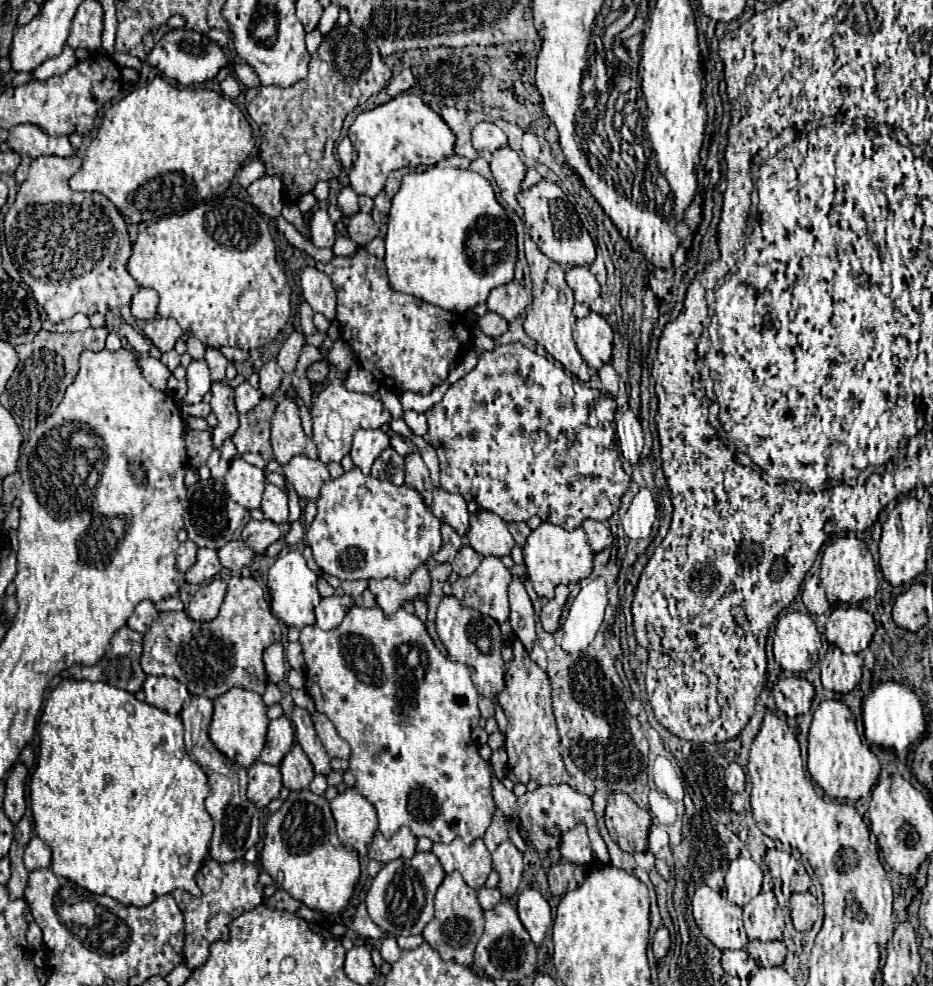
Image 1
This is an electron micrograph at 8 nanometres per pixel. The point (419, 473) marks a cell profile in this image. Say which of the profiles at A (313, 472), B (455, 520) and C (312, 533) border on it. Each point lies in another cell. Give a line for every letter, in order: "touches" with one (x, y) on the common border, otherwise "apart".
A: apart
B: touches (432, 496)
C: touches (418, 491)

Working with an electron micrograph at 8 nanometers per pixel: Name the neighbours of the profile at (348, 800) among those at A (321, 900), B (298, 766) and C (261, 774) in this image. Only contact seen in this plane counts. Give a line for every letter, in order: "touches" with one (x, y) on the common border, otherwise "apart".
A: touches (339, 837)
B: apart
C: apart

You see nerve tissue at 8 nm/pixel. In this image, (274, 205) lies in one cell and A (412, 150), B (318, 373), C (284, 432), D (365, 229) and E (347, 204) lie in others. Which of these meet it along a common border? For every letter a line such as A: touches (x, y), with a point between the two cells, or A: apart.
A: apart
B: apart
C: apart
D: apart
E: apart

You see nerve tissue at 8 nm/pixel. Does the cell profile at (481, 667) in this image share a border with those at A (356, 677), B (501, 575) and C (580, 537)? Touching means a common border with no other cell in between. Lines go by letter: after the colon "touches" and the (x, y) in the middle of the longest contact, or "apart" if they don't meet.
A: touches (468, 669)
B: touches (475, 610)
C: apart

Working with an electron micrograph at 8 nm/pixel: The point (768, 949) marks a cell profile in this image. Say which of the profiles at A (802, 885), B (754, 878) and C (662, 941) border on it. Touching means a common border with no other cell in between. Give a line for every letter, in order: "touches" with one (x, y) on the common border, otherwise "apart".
A: apart
B: apart
C: apart

